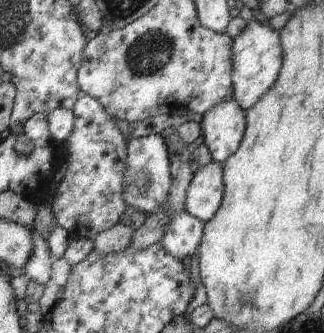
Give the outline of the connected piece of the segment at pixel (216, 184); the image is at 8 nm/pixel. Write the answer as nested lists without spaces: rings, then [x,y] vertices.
[[[211,160],[193,173],[186,191],[185,212],[207,223],[219,209],[224,194],[222,165]]]

